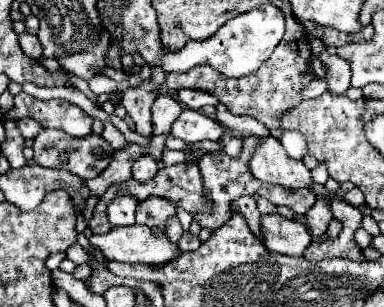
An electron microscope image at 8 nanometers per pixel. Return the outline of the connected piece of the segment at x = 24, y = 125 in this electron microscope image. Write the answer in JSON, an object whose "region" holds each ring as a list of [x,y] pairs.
{"region":[[[21,119],[19,121],[19,131],[25,139],[35,139],[37,133],[41,131],[41,125],[35,119]]]}

